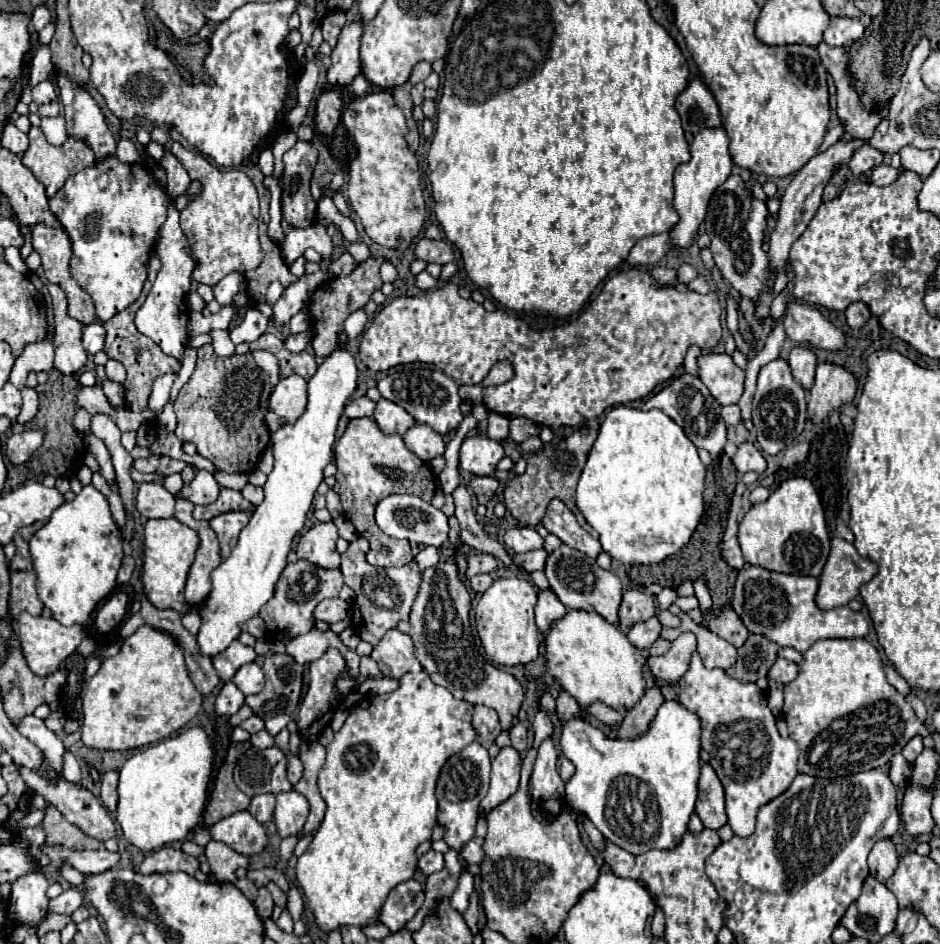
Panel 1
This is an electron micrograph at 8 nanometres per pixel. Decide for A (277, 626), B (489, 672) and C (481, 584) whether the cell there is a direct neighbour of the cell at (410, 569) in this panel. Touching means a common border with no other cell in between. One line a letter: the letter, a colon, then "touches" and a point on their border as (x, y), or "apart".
A: touches (343, 577)
B: touches (415, 595)
C: apart

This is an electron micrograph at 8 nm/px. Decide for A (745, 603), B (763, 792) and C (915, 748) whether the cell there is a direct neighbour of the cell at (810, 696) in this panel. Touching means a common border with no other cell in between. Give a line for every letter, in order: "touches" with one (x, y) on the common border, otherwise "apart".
A: touches (833, 638)
B: touches (798, 752)
C: touches (910, 739)

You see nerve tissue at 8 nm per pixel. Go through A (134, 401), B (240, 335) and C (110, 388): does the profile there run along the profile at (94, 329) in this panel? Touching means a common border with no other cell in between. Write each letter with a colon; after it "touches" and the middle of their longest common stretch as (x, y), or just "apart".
A: touches (105, 335)
B: apart
C: apart

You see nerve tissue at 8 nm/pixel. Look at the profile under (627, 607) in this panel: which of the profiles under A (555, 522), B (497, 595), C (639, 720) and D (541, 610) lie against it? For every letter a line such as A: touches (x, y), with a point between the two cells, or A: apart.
A: apart
B: apart
C: apart
D: apart

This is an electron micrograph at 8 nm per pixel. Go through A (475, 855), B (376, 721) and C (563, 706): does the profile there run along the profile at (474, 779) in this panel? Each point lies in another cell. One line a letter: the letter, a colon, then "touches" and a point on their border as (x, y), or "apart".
A: touches (466, 843)
B: touches (439, 774)
C: apart

